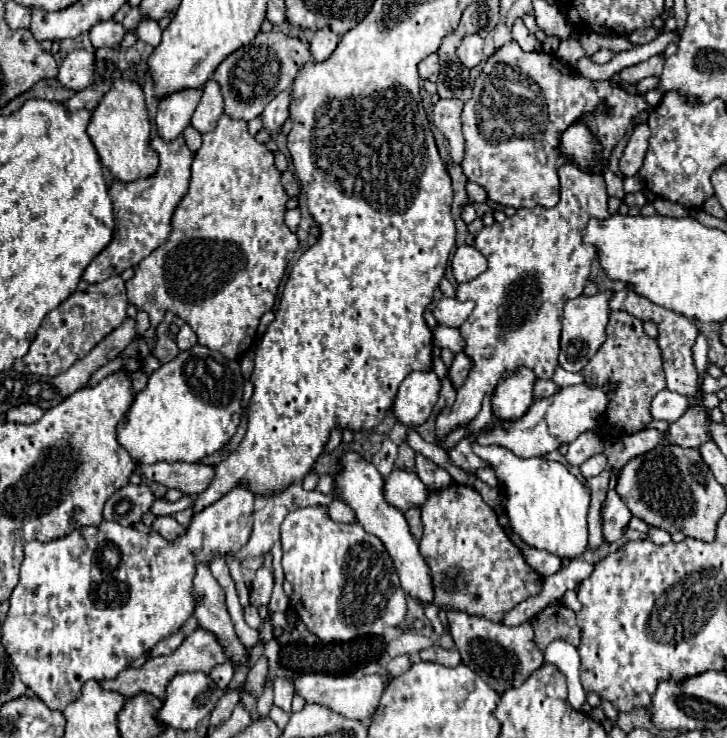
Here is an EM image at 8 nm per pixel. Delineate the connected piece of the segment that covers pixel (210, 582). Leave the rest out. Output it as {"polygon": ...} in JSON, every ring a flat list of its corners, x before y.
{"polygon":[[200,564,196,570,194,592,198,598,196,620,200,628,206,628,218,636,232,662,244,662,248,650,242,646,240,638,236,638,234,626,230,622,230,614,224,604,224,590,204,564]]}

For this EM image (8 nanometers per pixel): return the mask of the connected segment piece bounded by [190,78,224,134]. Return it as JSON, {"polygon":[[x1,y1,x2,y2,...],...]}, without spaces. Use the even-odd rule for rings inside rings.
{"polygon":[[208,80,202,88,202,98,200,104,196,106,190,124,200,132,210,132,216,126,216,120,222,116,224,110,224,100,220,94,220,86,216,84,216,80]]}

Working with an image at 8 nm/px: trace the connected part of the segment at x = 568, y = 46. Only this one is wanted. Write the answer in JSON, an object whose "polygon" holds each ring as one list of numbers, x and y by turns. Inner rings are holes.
{"polygon":[[570,38,570,40,562,42,560,48,558,48,558,52,556,52,556,58,558,58,562,64,568,64,570,68,574,68,576,62,578,62,580,58,584,58,584,56,586,56,586,52,584,52,584,48,580,46,578,38]]}

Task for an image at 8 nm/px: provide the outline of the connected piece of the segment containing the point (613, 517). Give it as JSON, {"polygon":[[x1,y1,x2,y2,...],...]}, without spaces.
{"polygon":[[610,490,606,496,606,504,602,508,602,526,604,526,604,540,614,542,622,536,622,528,628,526,632,514,626,504,620,500,616,490]]}

